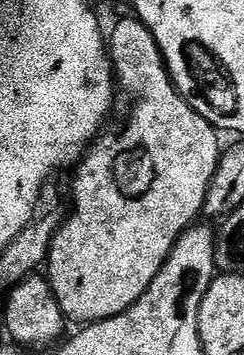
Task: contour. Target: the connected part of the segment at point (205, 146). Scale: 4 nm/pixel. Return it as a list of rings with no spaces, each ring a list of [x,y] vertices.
[[[136,16],[121,18],[113,26],[113,35],[109,34],[107,38],[108,56],[112,61],[112,69],[115,71],[115,78],[118,83],[125,86],[141,86],[141,99],[137,102],[137,107],[133,110],[133,115],[129,118],[126,126],[121,126],[118,130],[106,129],[104,133],[97,138],[95,142],[85,151],[75,172],[77,175],[73,178],[73,202],[71,198],[71,209],[68,211],[65,221],[58,228],[53,242],[50,244],[49,257],[47,261],[47,277],[49,287],[55,292],[59,300],[59,308],[64,312],[66,319],[70,323],[81,322],[77,324],[88,324],[90,322],[102,322],[111,316],[119,316],[131,308],[151,288],[151,280],[159,276],[167,256],[173,251],[173,246],[182,234],[198,221],[199,215],[204,211],[207,192],[211,188],[211,180],[215,176],[215,168],[219,164],[223,153],[223,142],[220,142],[218,131],[195,108],[191,108],[188,100],[177,91],[172,78],[169,77],[168,70],[165,69],[165,57],[161,55],[159,44],[155,36],[151,36],[148,28],[142,24]]]

